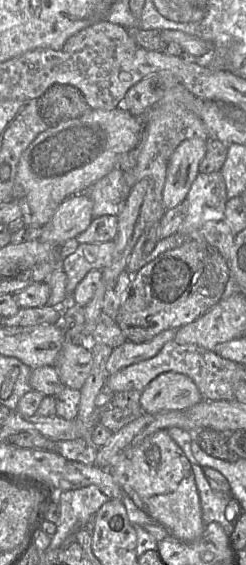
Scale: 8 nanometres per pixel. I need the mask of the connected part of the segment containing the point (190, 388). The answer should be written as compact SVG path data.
M167 371L155 377L141 392L139 404L144 413L186 410L202 401L202 395L187 375Z

